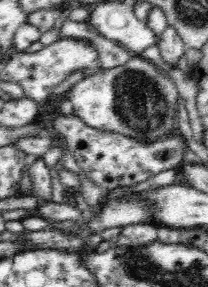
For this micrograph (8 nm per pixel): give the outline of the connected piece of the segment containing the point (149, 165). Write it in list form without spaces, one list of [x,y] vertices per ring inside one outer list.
[[[53,114],[54,133],[65,138],[67,149],[74,156],[77,164],[82,168],[88,180],[105,191],[114,188],[128,187],[138,182],[144,182],[164,170],[177,169],[186,154],[187,141],[180,132],[170,133],[161,139],[146,142],[110,131],[99,131],[71,114]]]

